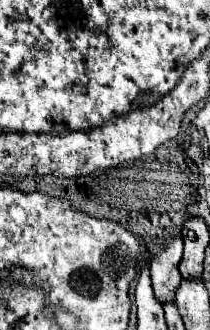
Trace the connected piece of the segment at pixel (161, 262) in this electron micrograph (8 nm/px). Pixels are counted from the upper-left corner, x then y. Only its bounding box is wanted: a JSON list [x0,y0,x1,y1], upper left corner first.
[151,237,183,303]

